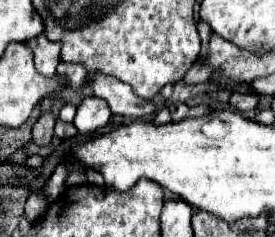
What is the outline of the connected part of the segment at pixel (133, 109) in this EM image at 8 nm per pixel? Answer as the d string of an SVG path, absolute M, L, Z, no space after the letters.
M92 74L92 80L88 80L88 86L92 88L92 94L98 98L104 98L112 110L112 114L142 120L142 116L150 116L154 112L154 104L148 100L138 98L132 88L118 78L110 78L108 74Z

